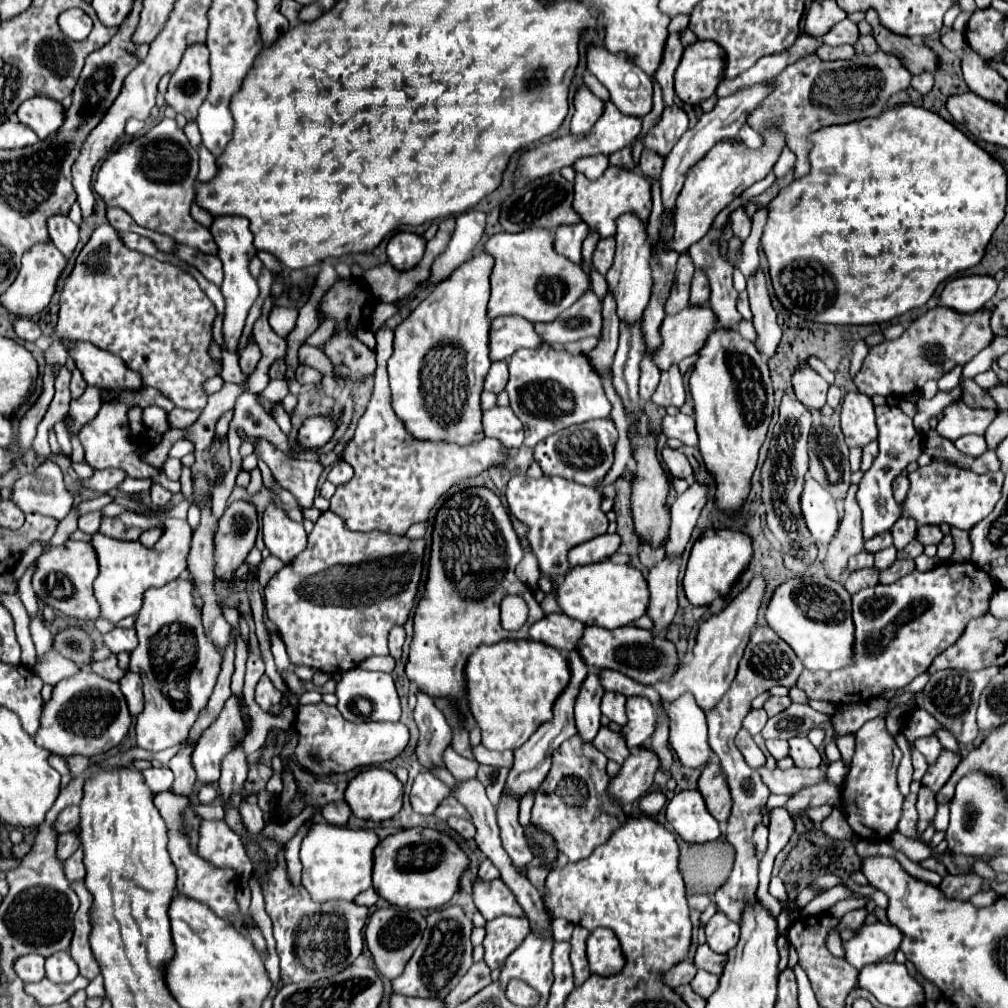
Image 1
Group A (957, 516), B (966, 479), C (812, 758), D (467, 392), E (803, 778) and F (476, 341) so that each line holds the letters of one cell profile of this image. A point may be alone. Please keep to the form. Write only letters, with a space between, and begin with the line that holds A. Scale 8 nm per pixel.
A B
C
D F
E

